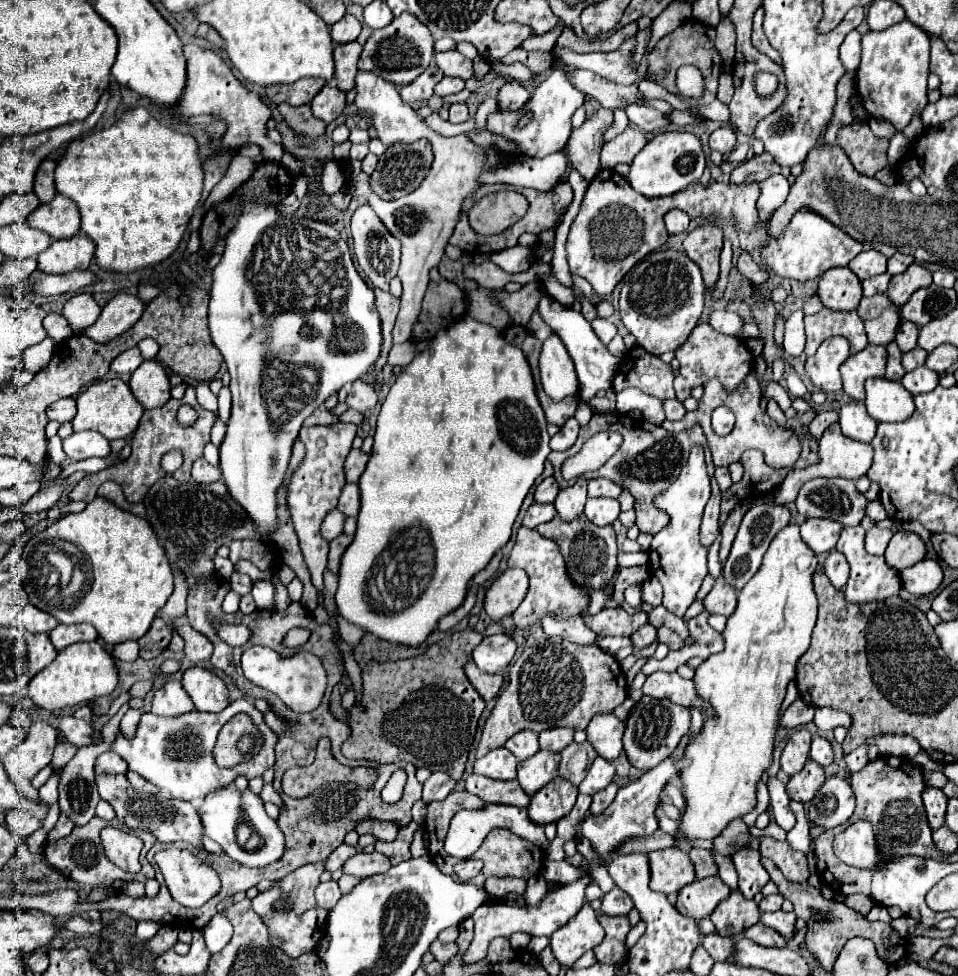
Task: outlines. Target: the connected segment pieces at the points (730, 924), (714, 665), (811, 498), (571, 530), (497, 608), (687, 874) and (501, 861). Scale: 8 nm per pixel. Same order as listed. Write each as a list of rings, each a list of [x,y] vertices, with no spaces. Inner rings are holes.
[[[732,890],[732,894],[710,914],[710,920],[720,936],[738,936],[760,920],[760,910],[756,902],[744,898],[740,890]]]
[[[788,524],[784,530],[780,530],[776,534],[776,538],[772,540],[766,556],[764,556],[764,562],[760,566],[760,570],[756,572],[756,576],[738,592],[738,606],[734,610],[734,614],[728,618],[728,624],[726,624],[726,630],[722,632],[724,640],[726,640],[726,648],[724,652],[720,654],[714,654],[710,656],[700,668],[696,668],[696,676],[694,676],[694,684],[696,684],[696,690],[700,694],[700,698],[708,700],[712,704],[712,708],[716,710],[716,716],[714,718],[706,718],[704,720],[704,730],[694,736],[686,748],[686,754],[688,758],[692,760],[688,768],[684,768],[680,772],[680,780],[684,782],[686,786],[686,810],[682,814],[682,826],[680,830],[688,836],[688,838],[704,838],[704,840],[714,840],[726,826],[730,820],[734,818],[740,818],[744,814],[748,814],[754,810],[756,806],[756,784],[760,780],[760,776],[768,770],[770,762],[772,762],[772,750],[774,750],[774,736],[776,736],[776,728],[778,728],[778,712],[780,712],[780,704],[784,700],[784,694],[786,694],[786,684],[790,682],[790,678],[796,676],[796,662],[798,658],[808,650],[810,646],[810,634],[812,634],[812,628],[816,624],[816,594],[814,594],[814,588],[812,588],[812,574],[816,570],[816,554],[802,542],[800,538],[800,526],[798,524]]]
[[[814,478],[800,488],[796,502],[800,516],[830,518],[842,526],[858,526],[866,510],[864,494],[844,478]]]
[[[582,514],[582,516],[574,518],[572,522],[562,522],[560,518],[554,518],[546,524],[540,524],[536,530],[560,546],[560,554],[564,556],[568,576],[572,576],[572,582],[580,584],[580,588],[588,588],[590,592],[600,590],[614,576],[616,566],[618,566],[618,562],[616,562],[618,546],[616,546],[616,532],[612,526],[600,528]]]
[[[508,568],[502,572],[486,592],[484,610],[492,620],[510,616],[528,592],[528,576],[520,568]]]
[[[666,848],[648,854],[650,862],[650,888],[662,894],[674,894],[682,886],[696,880],[688,854],[680,848]]]
[[[494,828],[487,835],[474,858],[484,862],[482,872],[472,880],[476,886],[482,886],[488,876],[530,878],[544,864],[544,852],[540,848],[502,828]]]

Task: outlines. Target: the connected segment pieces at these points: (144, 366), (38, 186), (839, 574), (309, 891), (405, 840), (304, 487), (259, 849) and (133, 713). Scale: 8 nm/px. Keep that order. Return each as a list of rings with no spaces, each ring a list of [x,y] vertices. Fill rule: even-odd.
[[[144,360],[134,372],[128,382],[136,400],[146,408],[164,406],[170,400],[170,382],[166,370],[156,360]]]
[[[46,158],[40,164],[38,172],[36,172],[34,192],[36,192],[36,196],[38,196],[40,202],[48,202],[48,200],[52,200],[56,196],[56,188],[54,188],[54,168],[56,168],[56,164],[50,158]]]
[[[830,552],[824,562],[824,572],[836,588],[844,588],[848,582],[848,562],[844,560],[844,554]]]
[[[304,864],[292,874],[288,874],[286,878],[278,880],[270,890],[260,892],[252,900],[252,908],[268,926],[270,936],[274,940],[282,940],[284,944],[280,944],[280,948],[284,948],[284,952],[288,952],[288,956],[292,958],[314,950],[318,942],[322,940],[322,936],[326,934],[326,914],[328,912],[322,910],[314,898],[314,890],[318,886],[318,878],[322,870],[324,870],[324,864]]]
[[[410,822],[406,828],[400,828],[396,840],[392,842],[376,842],[376,850],[388,856],[392,864],[400,864],[402,860],[411,858],[410,842],[413,840],[414,832],[420,828],[416,822]]]
[[[338,422],[334,426],[314,426],[314,428],[300,430],[300,440],[306,446],[306,458],[300,464],[300,468],[294,472],[292,482],[288,486],[288,508],[296,526],[296,534],[300,538],[304,560],[312,574],[312,584],[318,588],[320,594],[324,592],[322,572],[326,568],[326,556],[328,556],[328,540],[320,536],[320,524],[326,512],[336,508],[340,492],[346,484],[342,466],[352,448],[354,436],[356,436],[356,426],[346,424],[346,422]]]
[[[228,784],[224,788],[208,792],[208,796],[202,800],[198,812],[200,812],[200,820],[204,824],[204,834],[208,838],[212,838],[214,842],[218,842],[220,848],[224,850],[224,854],[228,854],[232,860],[236,860],[236,862],[240,862],[244,866],[252,866],[252,868],[268,866],[268,864],[276,862],[284,852],[284,834],[278,830],[276,822],[266,814],[262,798],[258,794],[254,794],[250,788],[240,792],[236,788],[236,784]],[[242,820],[248,822],[248,826],[258,834],[262,844],[248,844],[246,848],[238,846],[238,842],[236,842],[236,826]]]
[[[130,708],[120,721],[120,730],[128,739],[134,736],[142,713],[143,710]]]

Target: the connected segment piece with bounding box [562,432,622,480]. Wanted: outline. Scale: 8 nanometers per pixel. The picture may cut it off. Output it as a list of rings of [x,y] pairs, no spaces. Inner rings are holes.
[[[600,432],[594,438],[586,440],[582,450],[568,458],[562,464],[562,478],[572,480],[582,476],[584,472],[598,470],[622,444],[622,436],[618,432]]]

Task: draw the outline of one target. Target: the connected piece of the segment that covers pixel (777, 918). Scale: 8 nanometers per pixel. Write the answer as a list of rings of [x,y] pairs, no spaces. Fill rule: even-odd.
[[[782,910],[768,912],[768,914],[762,914],[762,922],[766,926],[774,928],[776,932],[780,932],[786,938],[786,942],[790,942],[794,938],[794,932],[796,932],[796,928],[794,928],[794,924],[796,924],[794,912],[790,912],[790,914],[782,912]]]

